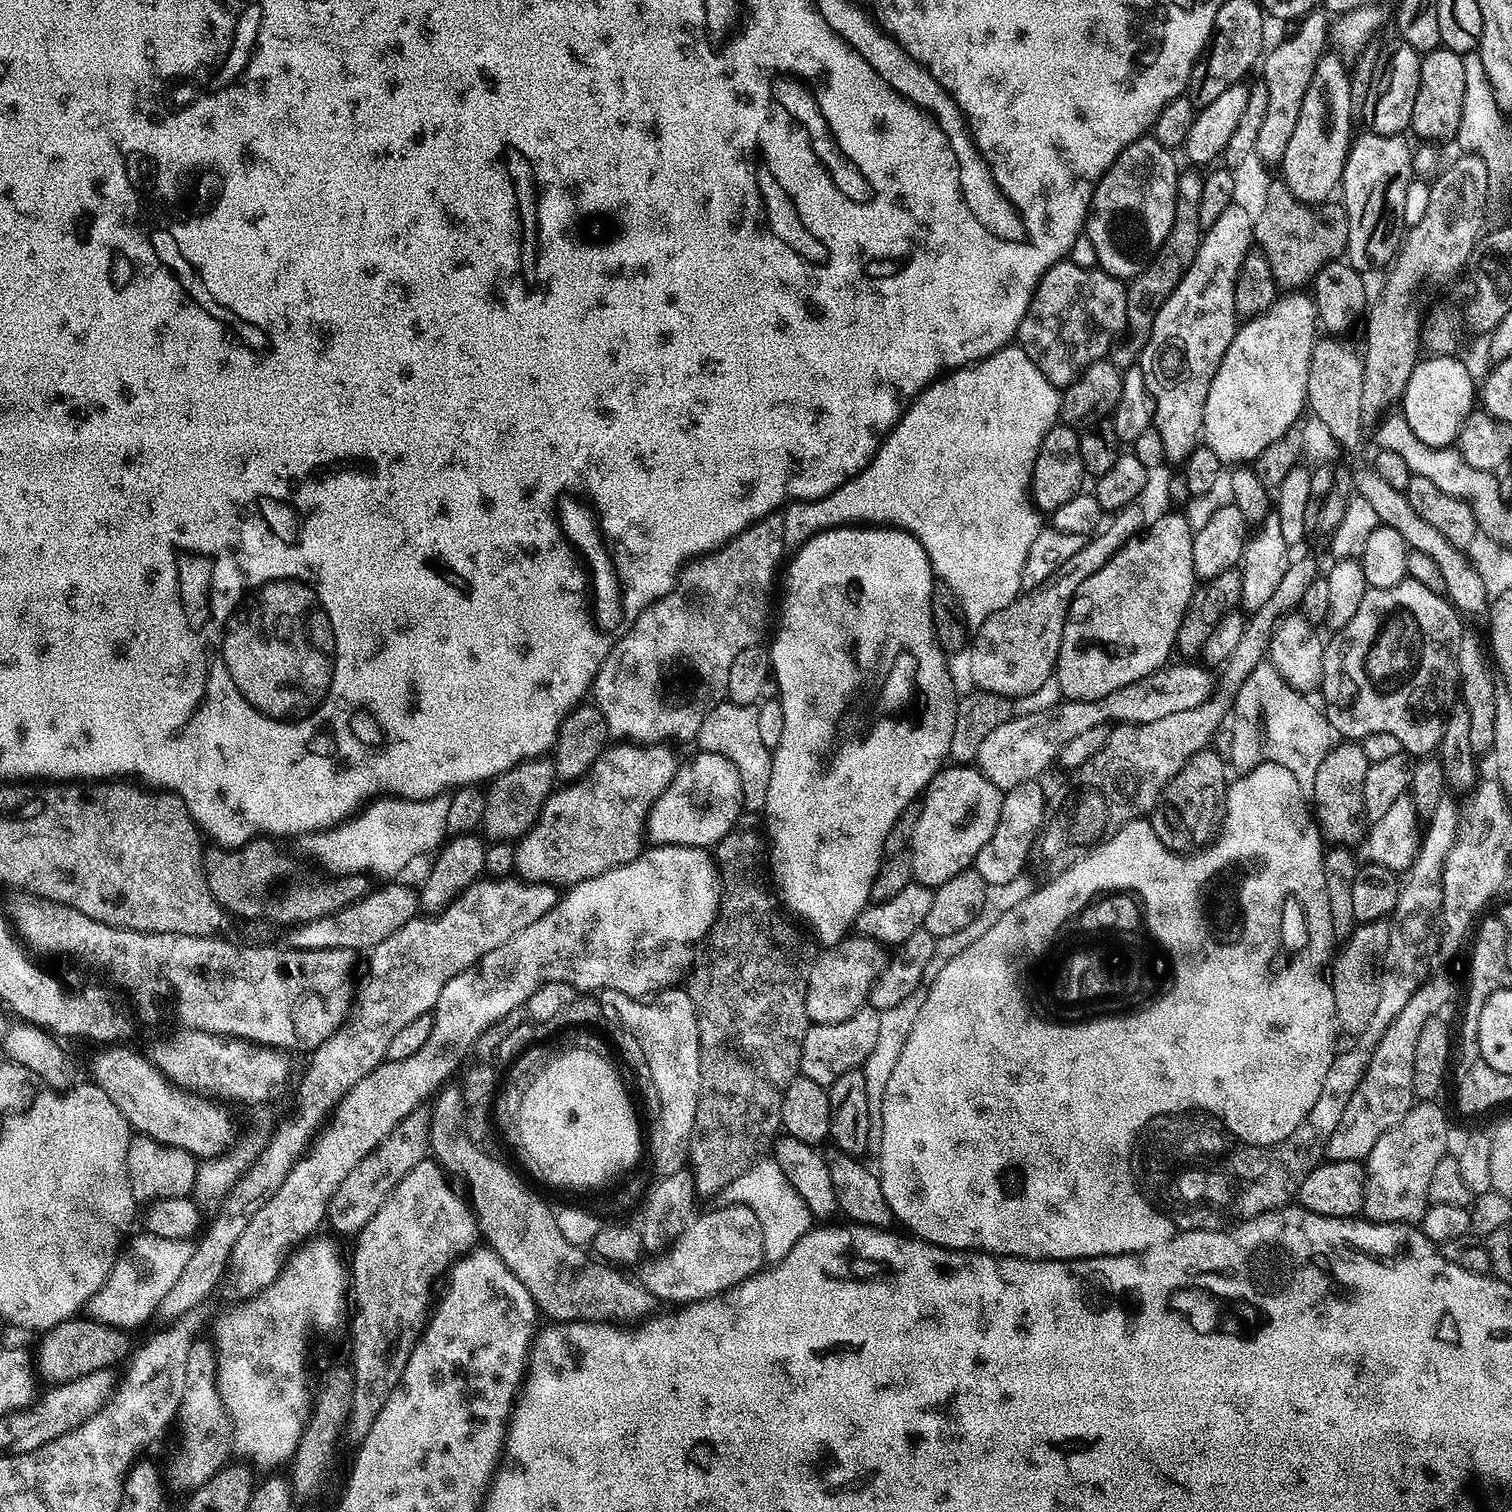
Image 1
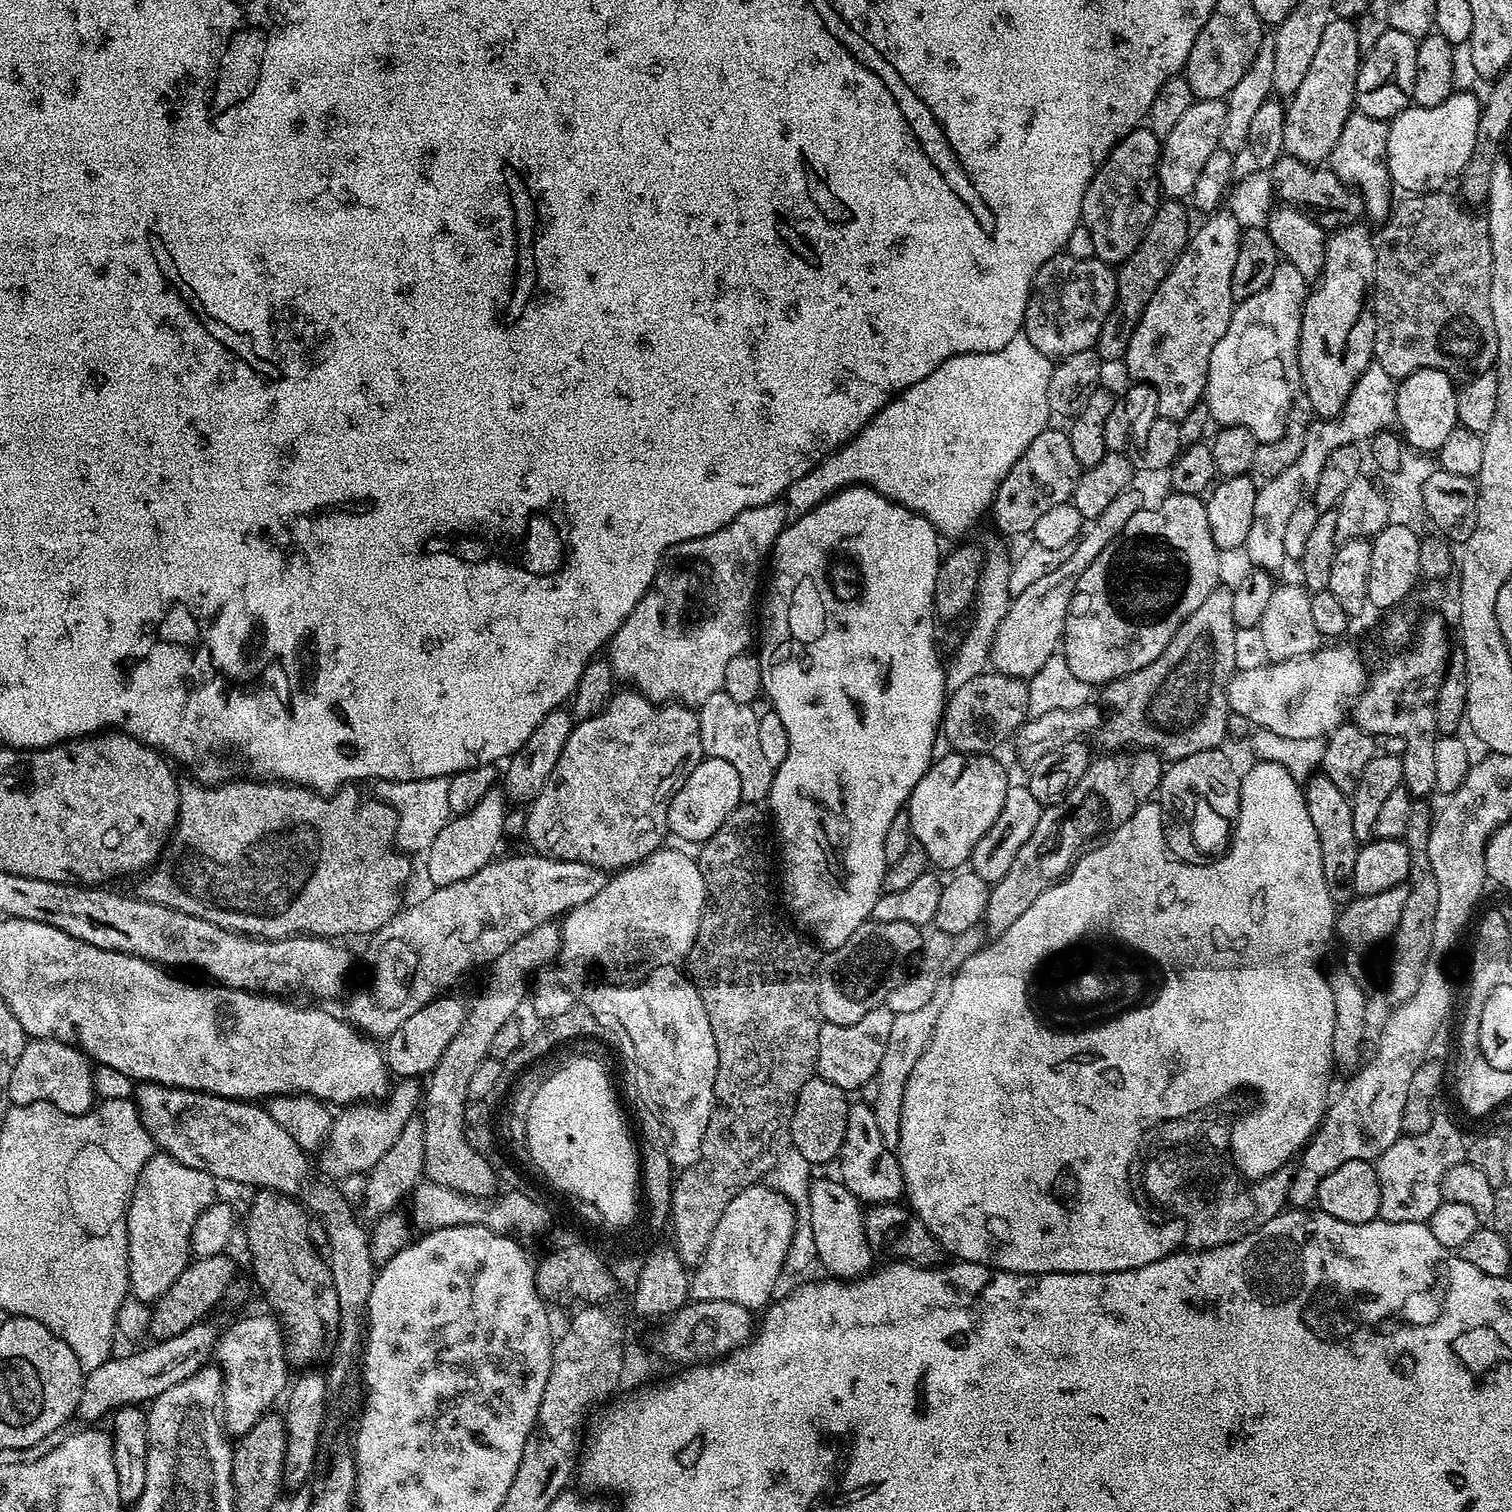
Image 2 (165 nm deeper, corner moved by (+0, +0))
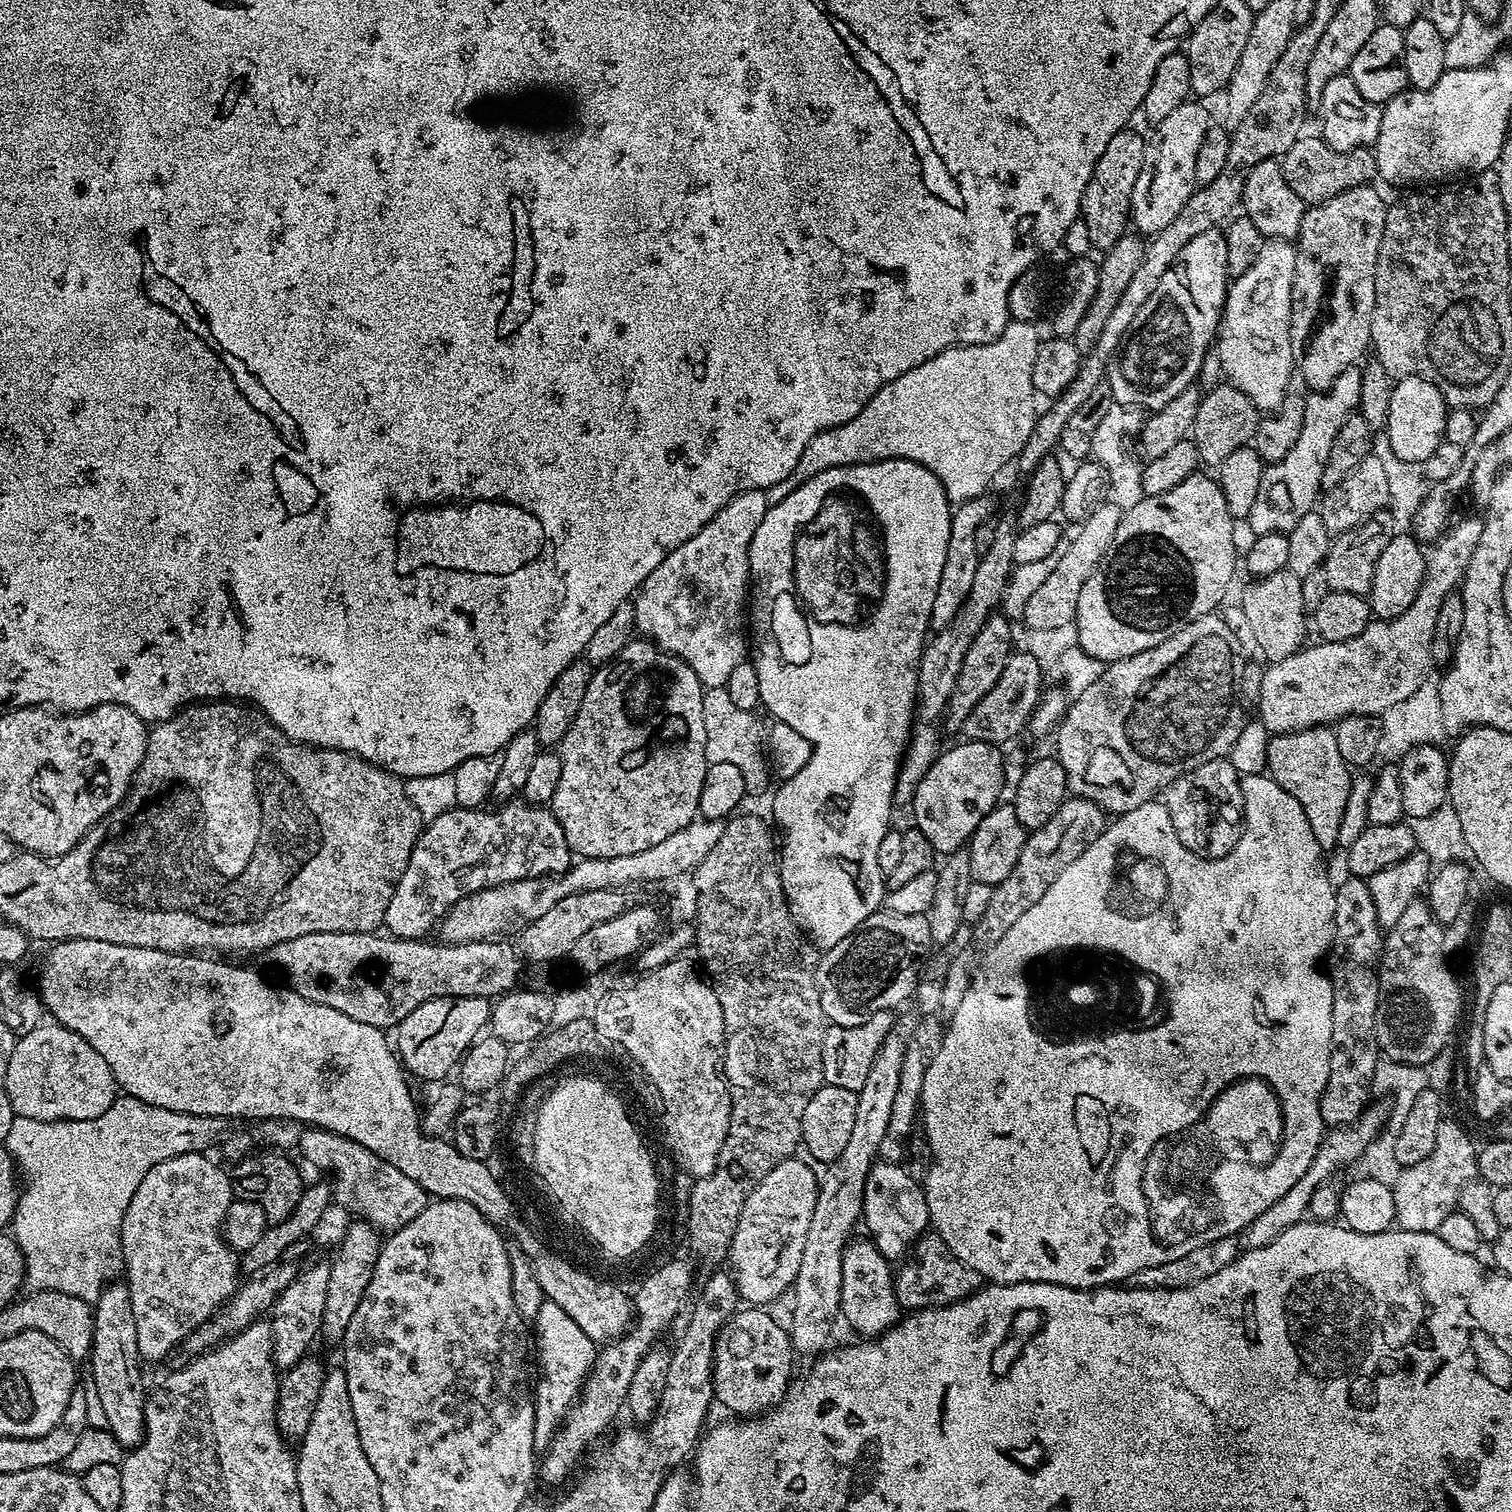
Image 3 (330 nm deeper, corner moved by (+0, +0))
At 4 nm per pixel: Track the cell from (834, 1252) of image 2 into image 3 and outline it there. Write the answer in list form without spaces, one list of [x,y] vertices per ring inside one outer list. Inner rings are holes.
[[[863,1238],[864,1240],[853,1239],[851,1242],[847,1243],[844,1248],[844,1253],[842,1254],[842,1284],[841,1284],[841,1302],[840,1302],[840,1313],[842,1320],[849,1324],[854,1331],[857,1332],[857,1337],[860,1338],[875,1338],[882,1335],[884,1332],[888,1331],[889,1328],[894,1327],[895,1324],[901,1319],[902,1309],[900,1303],[896,1300],[896,1285],[894,1283],[894,1271],[892,1272],[893,1265],[890,1263],[881,1252],[872,1245],[871,1239]]]

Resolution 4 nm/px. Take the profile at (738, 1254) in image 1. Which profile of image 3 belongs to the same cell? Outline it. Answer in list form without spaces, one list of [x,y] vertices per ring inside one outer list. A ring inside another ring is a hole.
[[[797,1158],[784,1160],[746,1198],[728,1248],[727,1263],[736,1282],[741,1301],[752,1306],[768,1306],[784,1291],[793,1287],[805,1249],[806,1233],[814,1214],[818,1189],[818,1174]]]

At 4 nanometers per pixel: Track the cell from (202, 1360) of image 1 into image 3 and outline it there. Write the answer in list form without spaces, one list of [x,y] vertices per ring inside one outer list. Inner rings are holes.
[[[327,1259],[320,1260],[317,1264],[312,1264],[309,1268],[301,1267],[297,1271],[296,1277],[282,1290],[282,1294],[276,1299],[276,1303],[270,1309],[272,1325],[272,1360],[277,1369],[286,1370],[294,1366],[304,1356],[309,1355],[311,1346],[320,1336],[322,1326],[322,1313],[326,1306],[326,1289],[330,1283],[330,1263]]]

